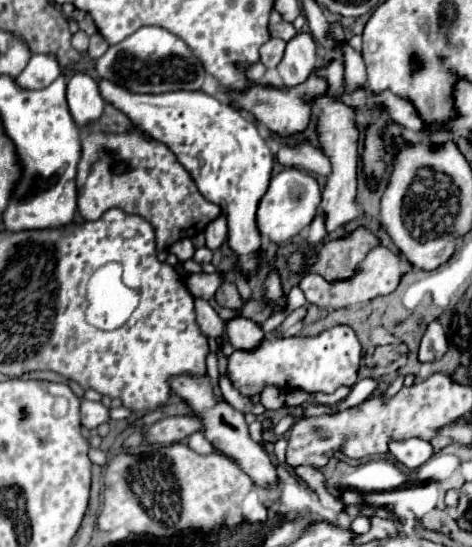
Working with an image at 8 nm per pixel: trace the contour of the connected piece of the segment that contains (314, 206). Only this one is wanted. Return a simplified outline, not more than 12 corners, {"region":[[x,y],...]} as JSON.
{"region":[[295,167],[271,177],[259,203],[261,235],[277,245],[313,221],[315,177]]}

